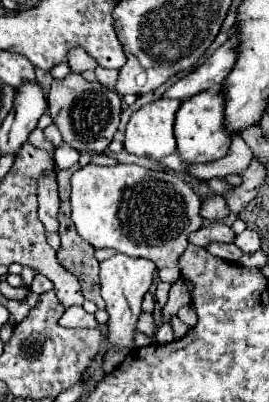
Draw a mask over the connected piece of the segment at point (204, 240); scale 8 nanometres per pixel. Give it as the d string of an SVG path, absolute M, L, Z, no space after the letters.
M210 223L198 231L194 231L188 241L192 245L198 245L198 247L206 247L208 243L214 243L214 241L222 241L222 243L234 243L236 239L236 233L224 225L224 223Z

